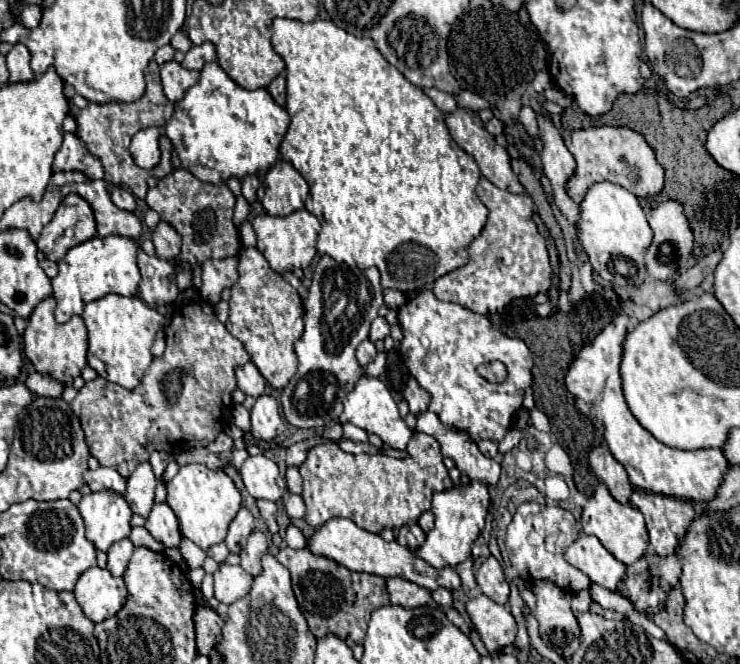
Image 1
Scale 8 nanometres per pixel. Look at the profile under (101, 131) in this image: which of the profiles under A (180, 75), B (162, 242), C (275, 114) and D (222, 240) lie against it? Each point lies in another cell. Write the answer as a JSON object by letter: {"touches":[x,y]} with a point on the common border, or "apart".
{"A":{"touches":[163,89]},"B":"apart","C":{"touches":[157,143]},"D":{"touches":[166,174]}}

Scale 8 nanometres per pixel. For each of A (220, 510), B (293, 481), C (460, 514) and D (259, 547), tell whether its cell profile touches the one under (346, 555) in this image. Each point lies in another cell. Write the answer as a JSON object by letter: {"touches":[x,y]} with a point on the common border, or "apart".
{"A":"apart","B":"apart","C":{"touches":[430,564]},"D":"apart"}

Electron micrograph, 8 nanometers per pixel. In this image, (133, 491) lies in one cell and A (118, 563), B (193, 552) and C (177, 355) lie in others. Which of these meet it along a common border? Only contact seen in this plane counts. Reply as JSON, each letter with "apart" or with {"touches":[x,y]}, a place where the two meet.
{"A":"apart","B":"apart","C":{"touches":[135,468]}}

